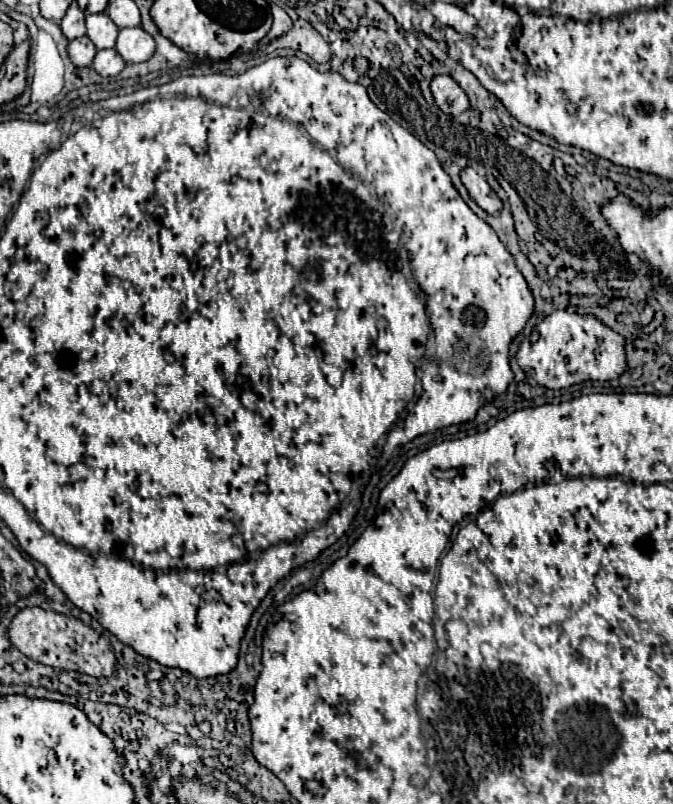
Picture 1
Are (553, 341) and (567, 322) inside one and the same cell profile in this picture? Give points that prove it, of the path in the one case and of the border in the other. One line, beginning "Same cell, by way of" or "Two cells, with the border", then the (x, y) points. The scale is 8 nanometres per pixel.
Same cell, by way of (552, 336)

